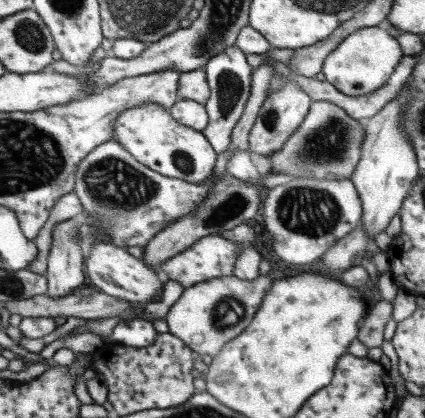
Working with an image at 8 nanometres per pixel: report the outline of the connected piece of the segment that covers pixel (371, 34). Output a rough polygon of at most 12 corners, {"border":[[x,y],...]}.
{"border":[[384,25],[360,28],[321,72],[346,96],[386,83],[403,54]]}

